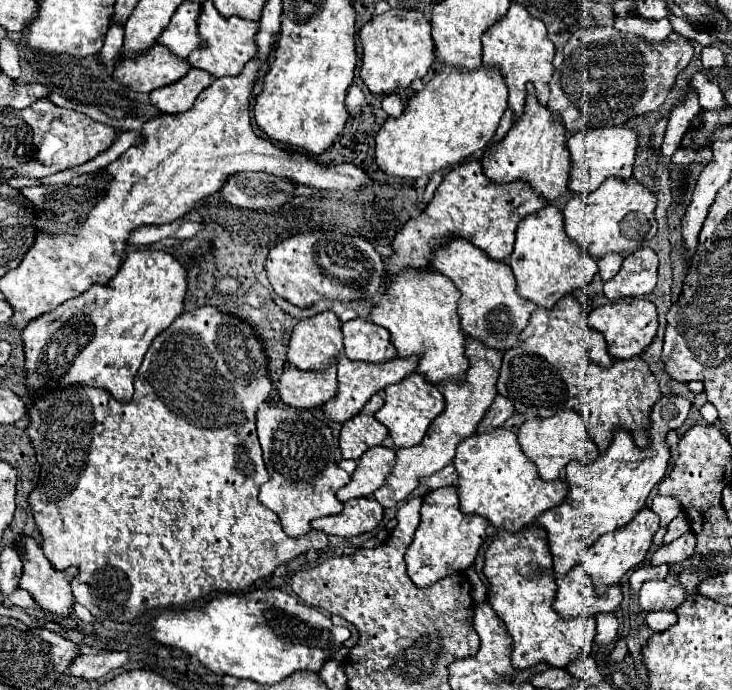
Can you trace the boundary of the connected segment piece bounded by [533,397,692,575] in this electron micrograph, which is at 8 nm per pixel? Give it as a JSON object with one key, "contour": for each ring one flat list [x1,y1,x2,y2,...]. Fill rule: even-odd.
{"contour":[[663,397,655,409,651,411,651,445,647,449,639,449,633,443,633,437,619,429,613,435,609,449,597,457,593,465,583,465,579,461,571,461,567,465,565,481,569,485,569,497,559,507,539,515,533,525,547,529,547,545,553,555,553,571,555,575,565,575,573,565,583,559,583,553,609,531,617,531,625,527,639,509,645,507,649,491,665,477,667,463,671,451,665,443,665,435,669,429,679,429,689,415,692,403,683,397]]}

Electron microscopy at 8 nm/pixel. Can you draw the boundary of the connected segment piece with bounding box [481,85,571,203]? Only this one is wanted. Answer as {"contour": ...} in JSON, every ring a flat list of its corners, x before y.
{"contour":[[527,87,527,99,525,99,525,111,517,123,513,123,511,131,505,135,503,141,491,145,485,149,481,165,483,175,501,185,511,181,525,181,539,197,543,197,547,203,555,203,563,193,567,193,567,181,569,181,569,151,567,151,567,135,559,119,551,119,551,111,537,103,535,87]]}

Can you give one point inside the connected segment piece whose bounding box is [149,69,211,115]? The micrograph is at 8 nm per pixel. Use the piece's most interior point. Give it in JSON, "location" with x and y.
{"location":[177,98]}

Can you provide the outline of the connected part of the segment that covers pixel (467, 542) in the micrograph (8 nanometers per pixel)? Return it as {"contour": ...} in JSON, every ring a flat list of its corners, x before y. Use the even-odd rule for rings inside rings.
{"contour":[[443,487,429,491,425,495,421,507,421,523,415,531,411,545,405,551,407,575,417,587,429,587,443,577,463,573,469,569,477,557,481,543,487,537,487,519,483,517,467,517,459,511,459,497,457,487]]}

